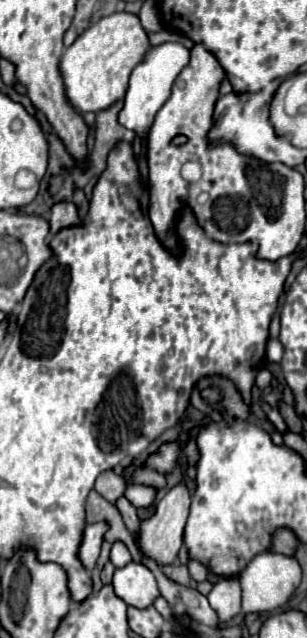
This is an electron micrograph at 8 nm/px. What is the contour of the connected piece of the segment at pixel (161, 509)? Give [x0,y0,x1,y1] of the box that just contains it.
[141,485,191,565]

